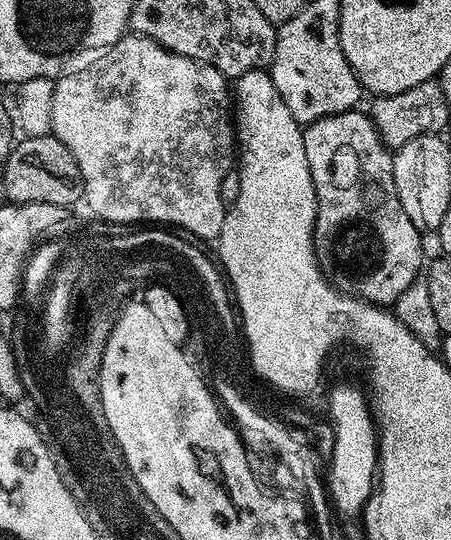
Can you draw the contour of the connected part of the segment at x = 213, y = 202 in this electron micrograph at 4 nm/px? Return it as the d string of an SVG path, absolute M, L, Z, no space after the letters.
M126 33L119 41L115 41L111 45L80 52L72 60L71 66L57 76L51 97L51 125L49 129L55 138L63 141L63 145L67 145L71 157L75 157L75 165L79 165L79 173L85 182L84 202L86 204L89 202L89 207L98 215L94 215L98 220L108 224L113 219L117 221L118 219L138 219L142 216L177 219L176 224L179 229L188 233L194 240L220 240L227 210L227 204L221 199L221 186L223 177L227 177L227 173L234 170L235 167L235 123L231 118L231 87L225 75L219 73L219 69L195 61L191 57L183 57L142 35Z

